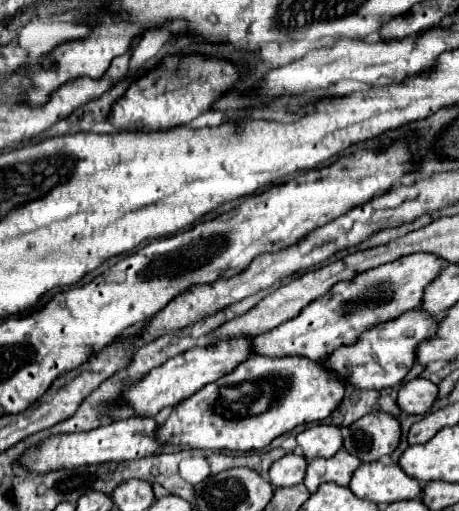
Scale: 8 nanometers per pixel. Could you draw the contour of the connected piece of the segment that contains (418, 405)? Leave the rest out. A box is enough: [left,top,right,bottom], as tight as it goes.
[396,378,438,414]

